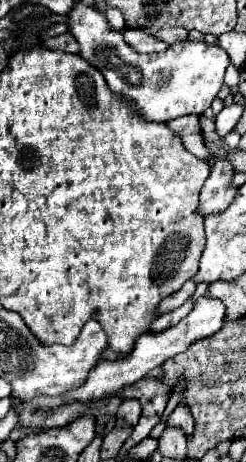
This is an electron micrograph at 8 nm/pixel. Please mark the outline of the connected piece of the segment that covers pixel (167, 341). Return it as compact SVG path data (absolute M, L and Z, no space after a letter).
M202 296L196 306L192 308L192 312L180 320L178 324L162 330L162 332L146 332L138 338L138 344L134 346L134 352L130 356L126 356L126 360L106 360L106 362L100 362L96 364L84 384L80 388L74 388L74 390L68 390L64 394L64 402L66 404L74 404L74 402L80 402L80 404L90 404L90 402L96 402L96 400L104 400L104 398L112 398L116 396L122 388L130 386L130 384L136 384L140 378L144 378L150 370L154 370L156 366L162 366L168 358L176 356L176 354L182 354L188 350L190 344L202 340L202 338L208 338L212 334L216 334L222 324L226 322L226 308L224 304L218 300L218 298L208 298L208 296Z

